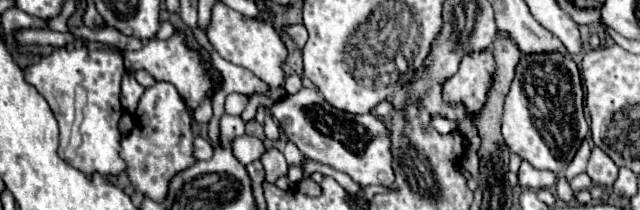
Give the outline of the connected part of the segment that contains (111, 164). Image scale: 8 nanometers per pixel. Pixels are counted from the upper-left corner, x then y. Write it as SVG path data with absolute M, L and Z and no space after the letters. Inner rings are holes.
M86 46L74 48L72 52L66 52L64 48L54 50L52 54L44 56L40 62L28 66L24 70L26 74L26 82L30 82L50 104L54 116L60 122L60 158L64 162L68 162L70 166L82 170L84 174L92 174L92 172L100 172L100 174L118 174L124 170L124 160L118 156L120 152L120 132L118 132L118 120L122 116L122 106L120 106L120 80L124 74L124 64L122 64L122 56L118 52L108 52L108 50L88 50ZM76 88L84 88L86 90L86 104L82 106L82 116L76 116L76 106L74 106L74 98L76 98Z

